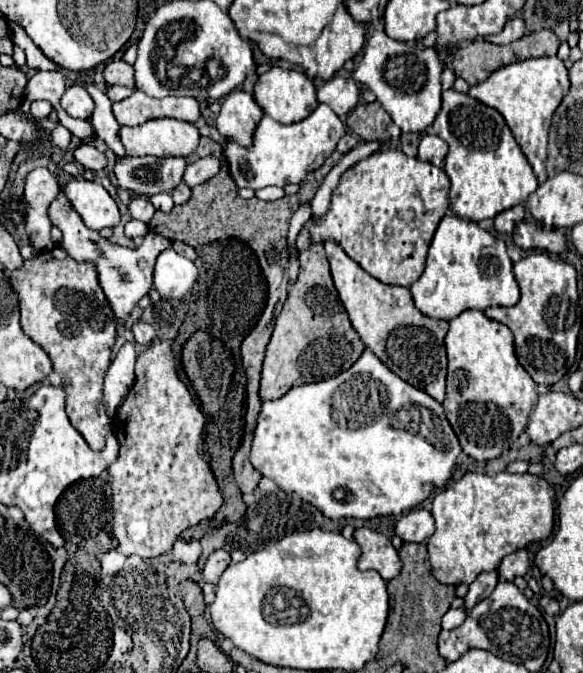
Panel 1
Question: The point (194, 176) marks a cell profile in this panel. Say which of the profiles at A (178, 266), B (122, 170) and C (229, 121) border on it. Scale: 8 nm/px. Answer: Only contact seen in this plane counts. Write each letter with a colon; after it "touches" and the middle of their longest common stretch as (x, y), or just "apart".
A: apart
B: touches (183, 172)
C: apart

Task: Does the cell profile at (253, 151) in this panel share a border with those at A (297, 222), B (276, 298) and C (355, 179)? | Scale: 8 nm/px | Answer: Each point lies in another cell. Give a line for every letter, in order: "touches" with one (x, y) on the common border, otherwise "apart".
A: apart
B: touches (317, 168)
C: apart

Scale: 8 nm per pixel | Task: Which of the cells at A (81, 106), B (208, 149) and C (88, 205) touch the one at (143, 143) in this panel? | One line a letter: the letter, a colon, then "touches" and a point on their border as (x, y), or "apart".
A: apart
B: touches (196, 147)
C: apart

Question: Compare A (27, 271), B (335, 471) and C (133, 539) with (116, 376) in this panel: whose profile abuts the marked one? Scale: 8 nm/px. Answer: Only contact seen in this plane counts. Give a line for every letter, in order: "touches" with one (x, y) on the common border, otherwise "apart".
A: touches (103, 391)
B: apart
C: touches (128, 389)

